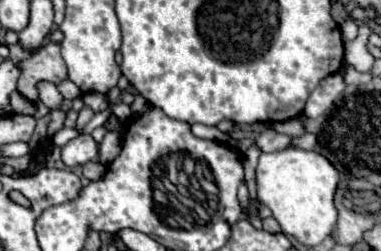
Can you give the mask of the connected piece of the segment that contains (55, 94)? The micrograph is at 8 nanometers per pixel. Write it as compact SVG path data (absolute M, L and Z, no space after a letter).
M39 83L39 99L49 111L63 109L63 103L65 103L65 99L61 97L61 93L57 91L57 87L53 83L51 85L49 83Z

